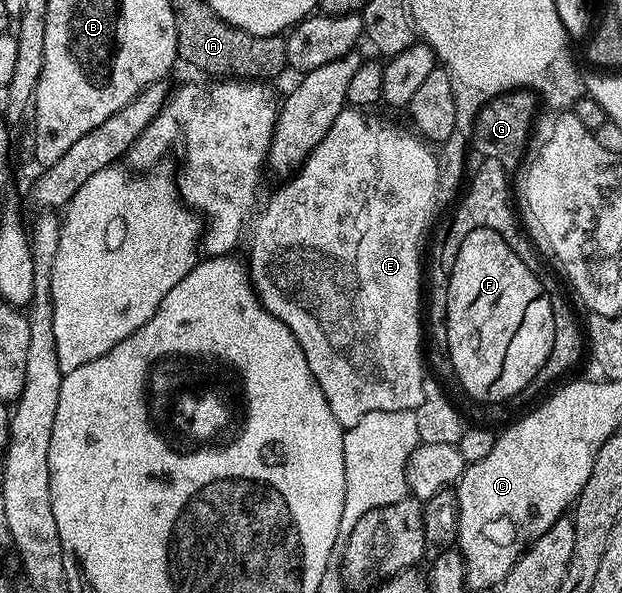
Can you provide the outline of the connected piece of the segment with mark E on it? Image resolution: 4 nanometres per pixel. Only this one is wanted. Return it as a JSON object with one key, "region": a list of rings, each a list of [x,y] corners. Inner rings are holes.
{"region":[[[344,108],[333,120],[333,128],[325,132],[325,140],[313,148],[313,152],[302,166],[286,179],[287,182],[267,202],[267,207],[259,214],[255,222],[255,231],[251,234],[251,255],[245,258],[251,284],[259,303],[277,320],[289,328],[305,354],[309,372],[321,388],[329,404],[329,412],[346,428],[357,424],[361,416],[369,412],[401,412],[415,410],[423,399],[423,354],[419,345],[423,342],[423,330],[419,327],[419,245],[423,242],[423,233],[427,230],[427,221],[431,210],[436,209],[435,193],[439,179],[439,160],[436,151],[424,139],[414,133],[406,134],[387,122],[377,122],[366,118],[366,113],[355,108]]]}

